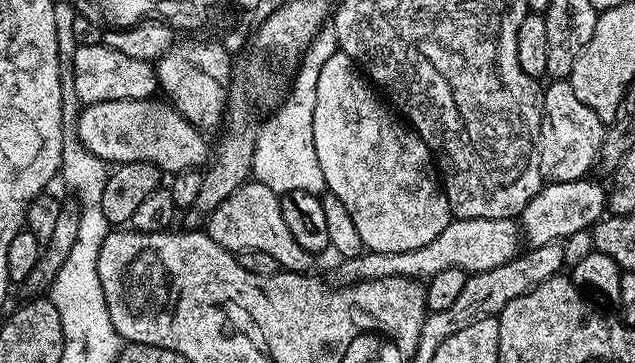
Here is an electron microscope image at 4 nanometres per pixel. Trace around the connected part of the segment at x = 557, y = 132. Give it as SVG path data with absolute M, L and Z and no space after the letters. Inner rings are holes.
M570 79L551 80L543 89L543 121L541 122L539 142L539 169L543 171L544 181L556 184L557 182L573 182L584 179L592 167L596 167L599 159L599 151L603 145L603 134L605 126L577 94L573 94L573 86Z

